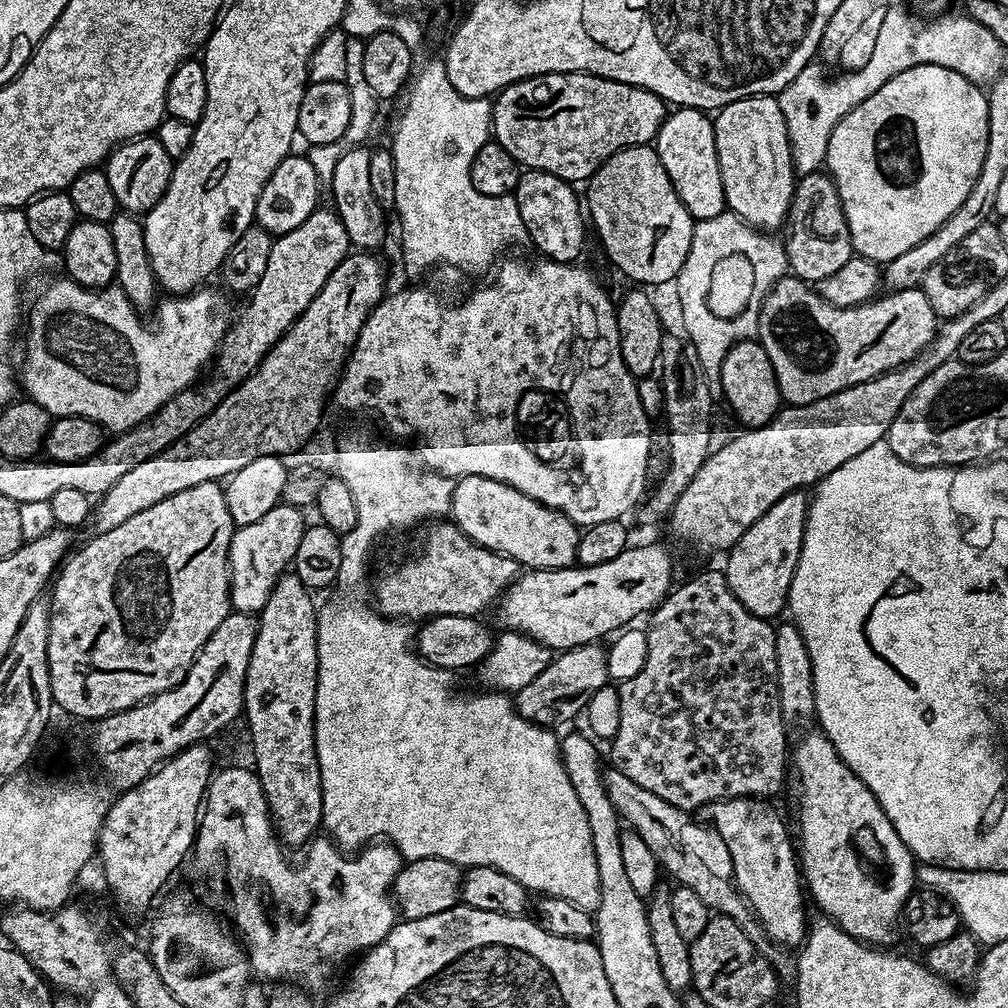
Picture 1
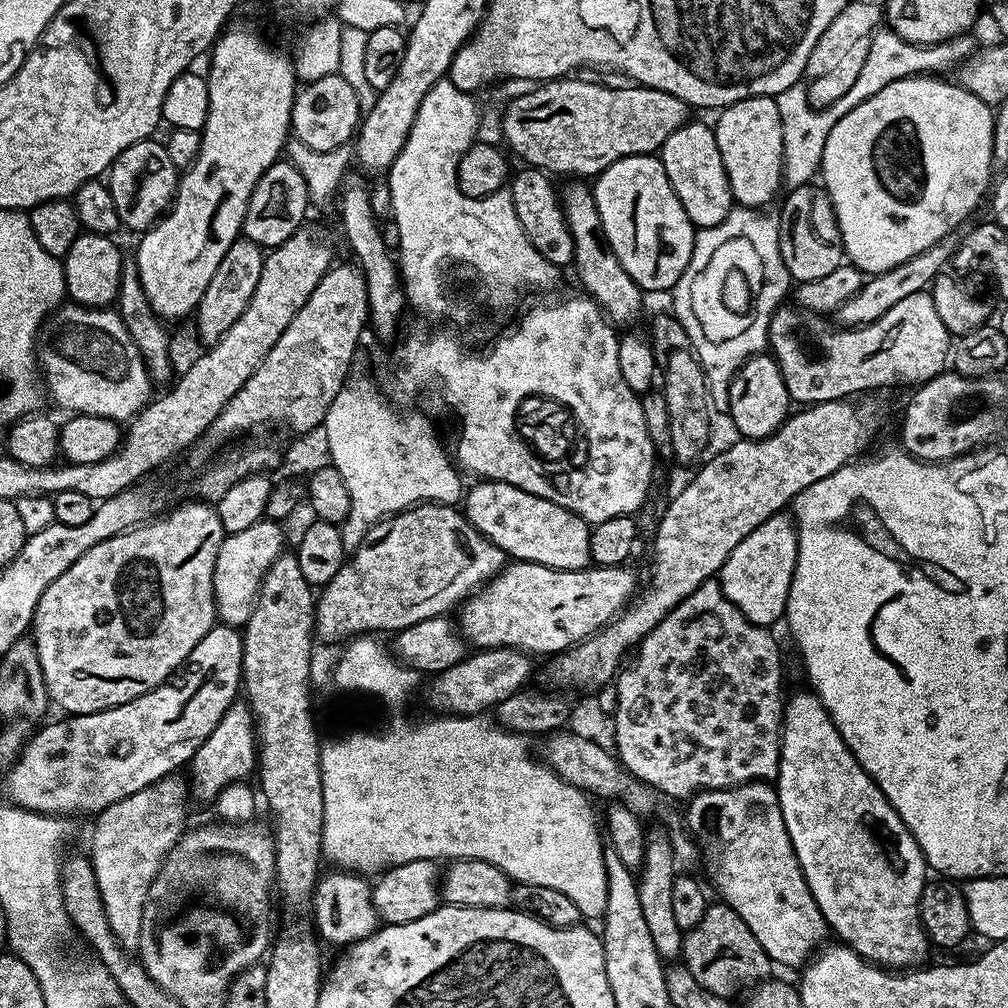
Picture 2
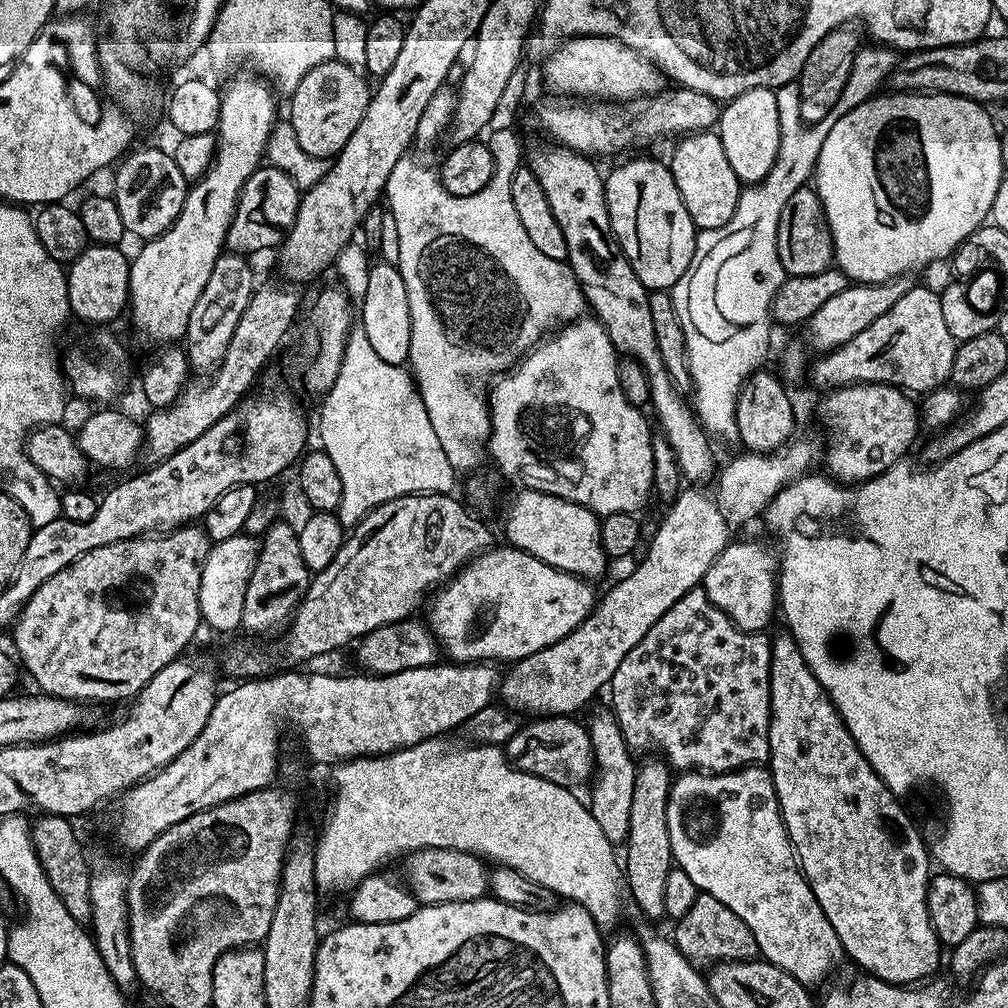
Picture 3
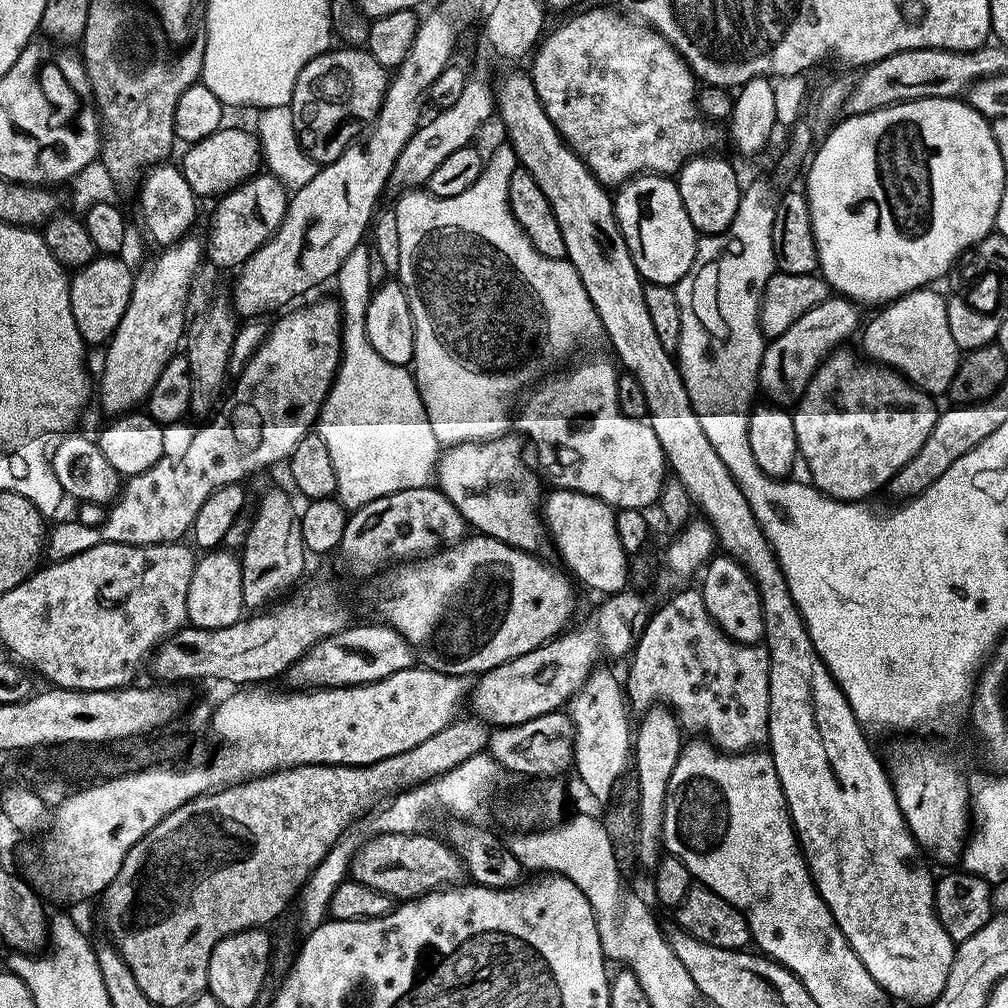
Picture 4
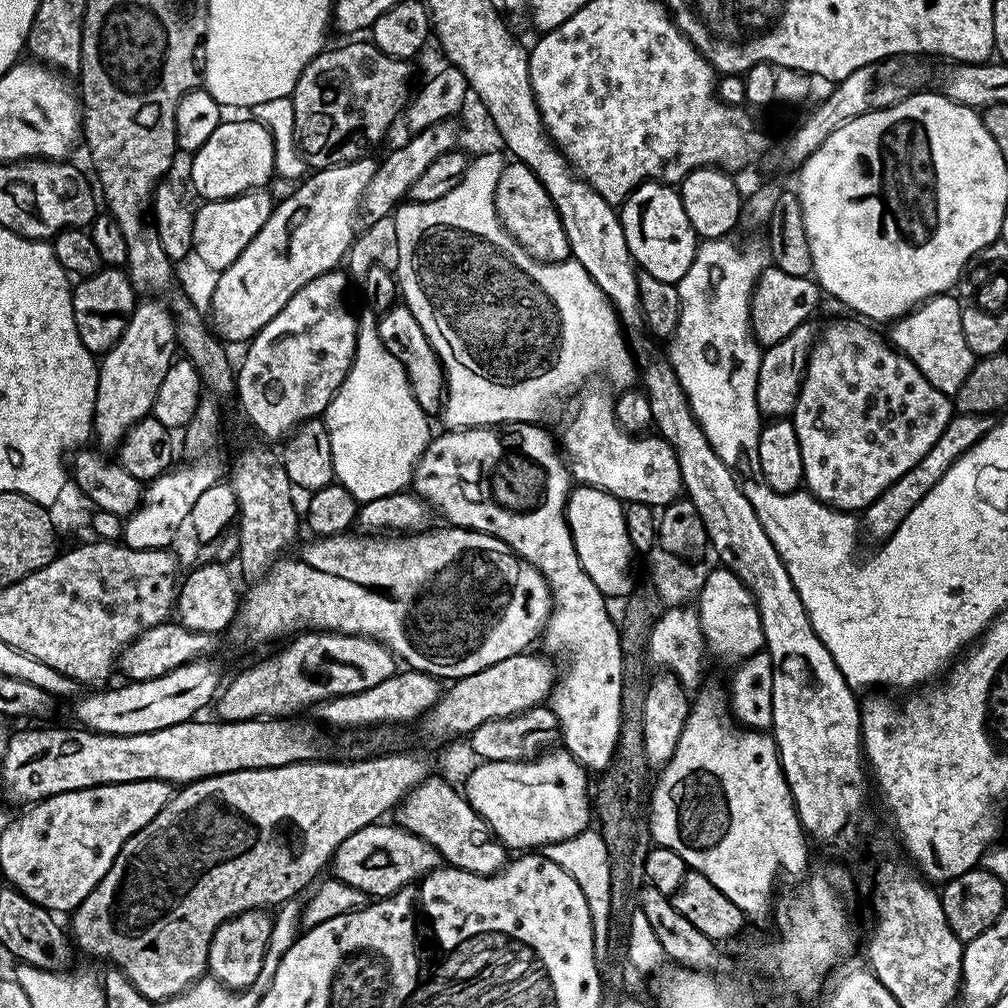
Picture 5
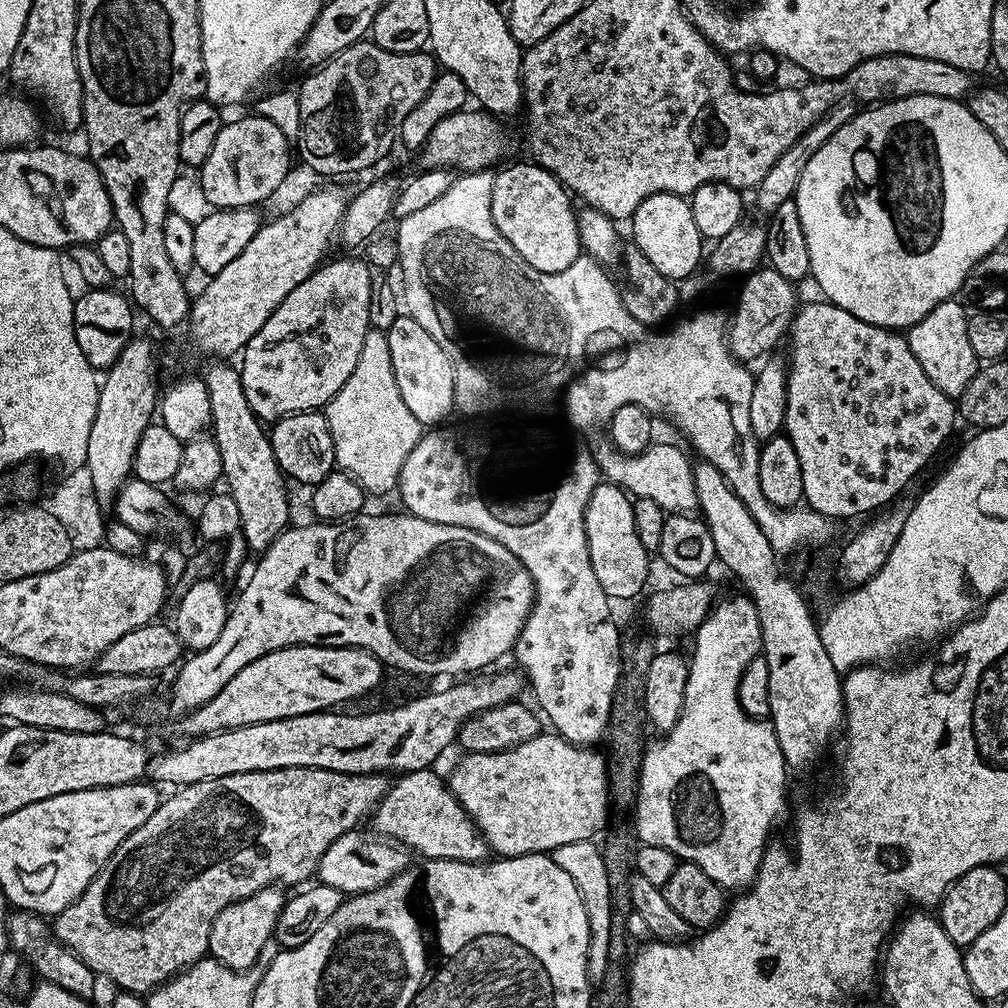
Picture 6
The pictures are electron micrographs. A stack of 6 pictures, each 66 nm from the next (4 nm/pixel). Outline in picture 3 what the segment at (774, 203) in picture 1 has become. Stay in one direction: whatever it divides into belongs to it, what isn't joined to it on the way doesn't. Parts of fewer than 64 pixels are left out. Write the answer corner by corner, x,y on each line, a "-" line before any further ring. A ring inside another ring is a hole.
755,88
727,101
720,110
718,135
722,150
726,150
726,159
730,161
730,167
734,169
741,185
751,186
764,180
778,158
780,127
775,91
771,88

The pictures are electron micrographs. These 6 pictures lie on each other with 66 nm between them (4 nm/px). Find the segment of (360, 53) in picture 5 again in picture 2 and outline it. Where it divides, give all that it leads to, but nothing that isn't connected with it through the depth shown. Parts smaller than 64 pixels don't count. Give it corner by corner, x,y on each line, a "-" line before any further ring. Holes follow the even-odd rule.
337,74
305,83
297,91
292,107
291,131
297,141
319,153
349,143
356,136
361,120
362,113
354,90

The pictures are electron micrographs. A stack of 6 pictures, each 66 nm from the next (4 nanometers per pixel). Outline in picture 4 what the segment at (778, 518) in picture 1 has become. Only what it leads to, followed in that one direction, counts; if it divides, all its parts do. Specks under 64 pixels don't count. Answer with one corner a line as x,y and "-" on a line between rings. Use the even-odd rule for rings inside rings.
727,554
713,555
702,575
704,585
699,585
698,591
707,619
709,616
716,623
713,625
730,640
737,640
740,644
760,644
764,638
764,611
760,591
756,588
752,575

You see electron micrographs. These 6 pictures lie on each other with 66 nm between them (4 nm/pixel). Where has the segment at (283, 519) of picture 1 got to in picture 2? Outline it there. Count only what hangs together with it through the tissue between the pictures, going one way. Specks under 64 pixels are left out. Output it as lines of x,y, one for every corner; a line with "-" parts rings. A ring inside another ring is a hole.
270,519
258,521
246,530
227,533
218,550
218,562
214,564
214,602
216,615
225,624
243,626
248,623
260,593
260,583
266,570
285,551
284,532
279,523

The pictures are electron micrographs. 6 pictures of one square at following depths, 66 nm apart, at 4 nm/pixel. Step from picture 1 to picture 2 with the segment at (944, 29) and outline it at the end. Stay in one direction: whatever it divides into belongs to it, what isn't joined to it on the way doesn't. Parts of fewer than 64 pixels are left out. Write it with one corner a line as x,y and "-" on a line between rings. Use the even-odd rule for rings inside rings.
880,30
872,38
869,54
866,55
862,72
854,81
854,86
847,90
842,98
838,98
832,105
825,108
812,108
808,100
808,89
803,83
790,86
782,90
774,98
778,106
778,114
782,118
782,138
784,139
784,182
783,187
791,190
811,184
820,172
822,154
826,150
826,138
830,138
830,130
834,130
836,123
842,117
854,110
866,98
878,94
882,86
891,80
901,80
907,76
917,74
936,74
939,68
955,69
964,63
974,51
971,35
953,36
950,40
943,40
940,44
911,44
906,42
894,30

